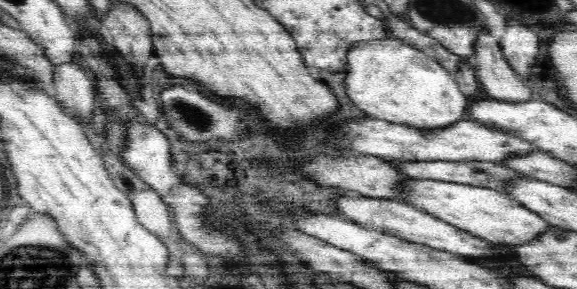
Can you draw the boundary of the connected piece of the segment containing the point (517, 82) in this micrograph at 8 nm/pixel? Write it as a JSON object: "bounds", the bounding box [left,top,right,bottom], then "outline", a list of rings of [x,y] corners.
{"bounds":[467,35,535,103],"outline":[[[478,35],[477,50],[467,58],[475,67],[476,75],[492,98],[520,103],[535,98],[526,81],[518,79],[512,66],[506,61],[500,42],[489,35]]]}

